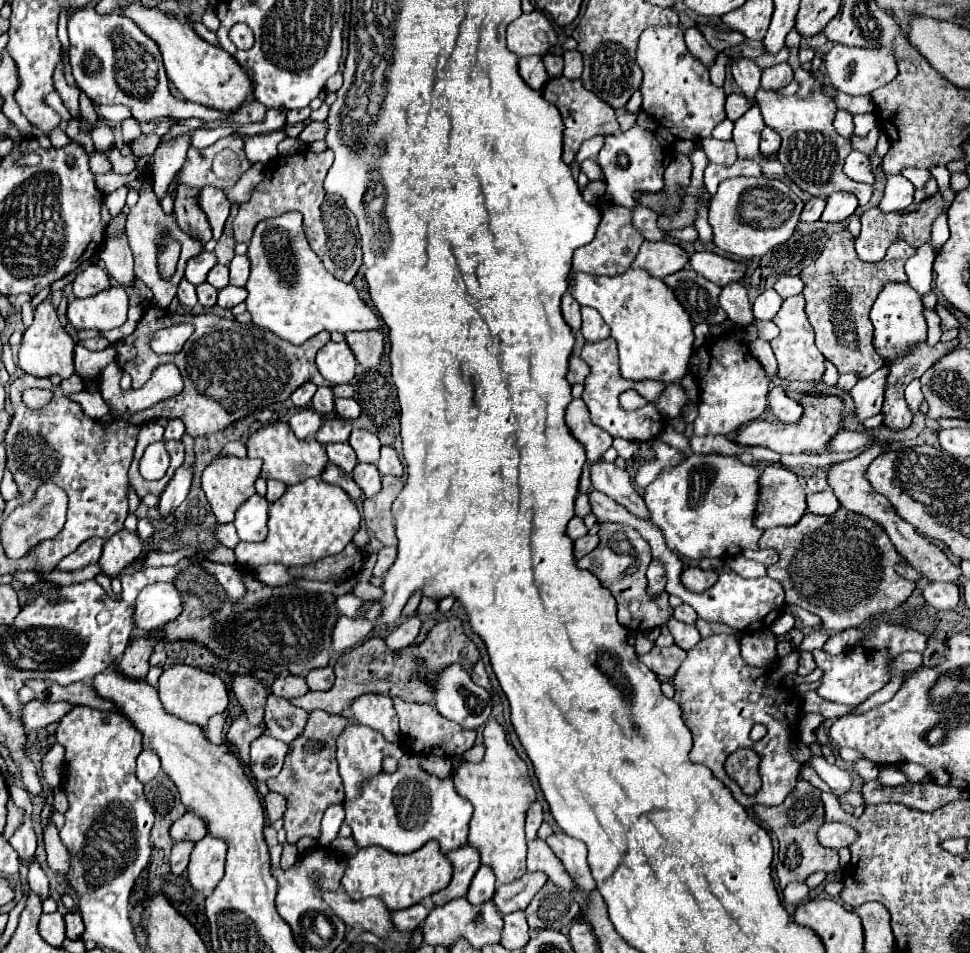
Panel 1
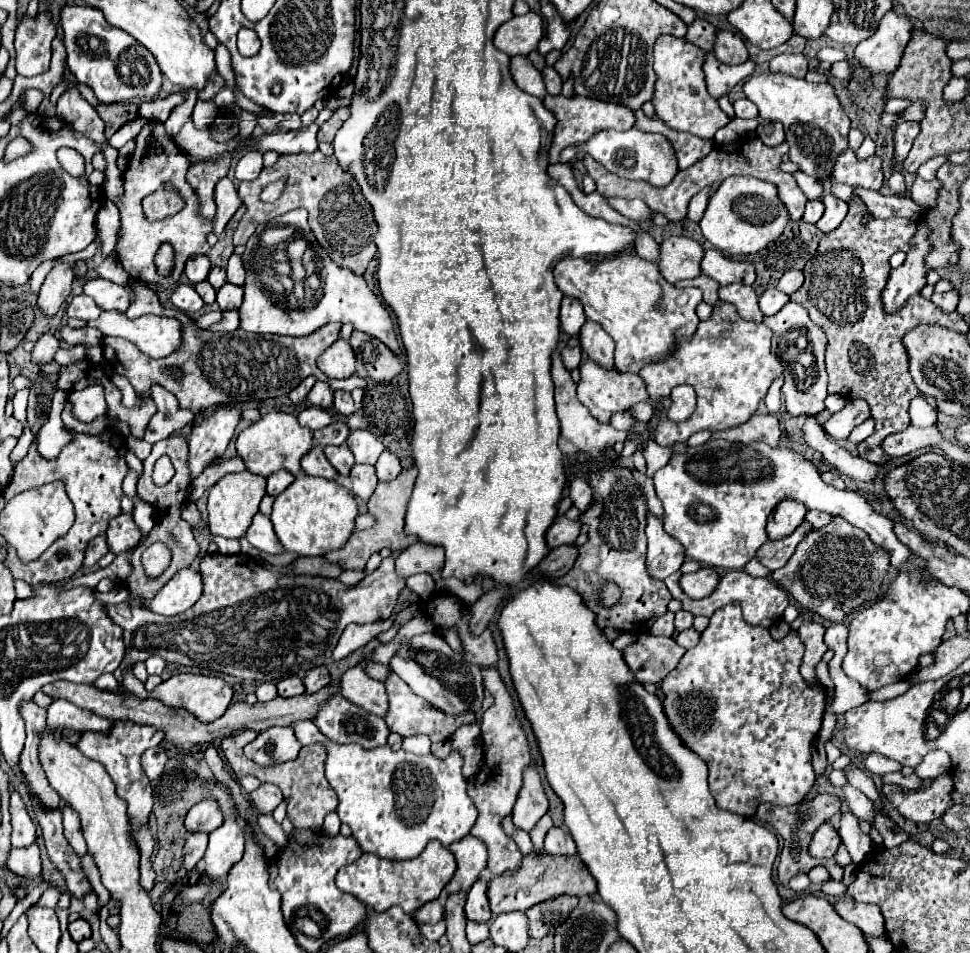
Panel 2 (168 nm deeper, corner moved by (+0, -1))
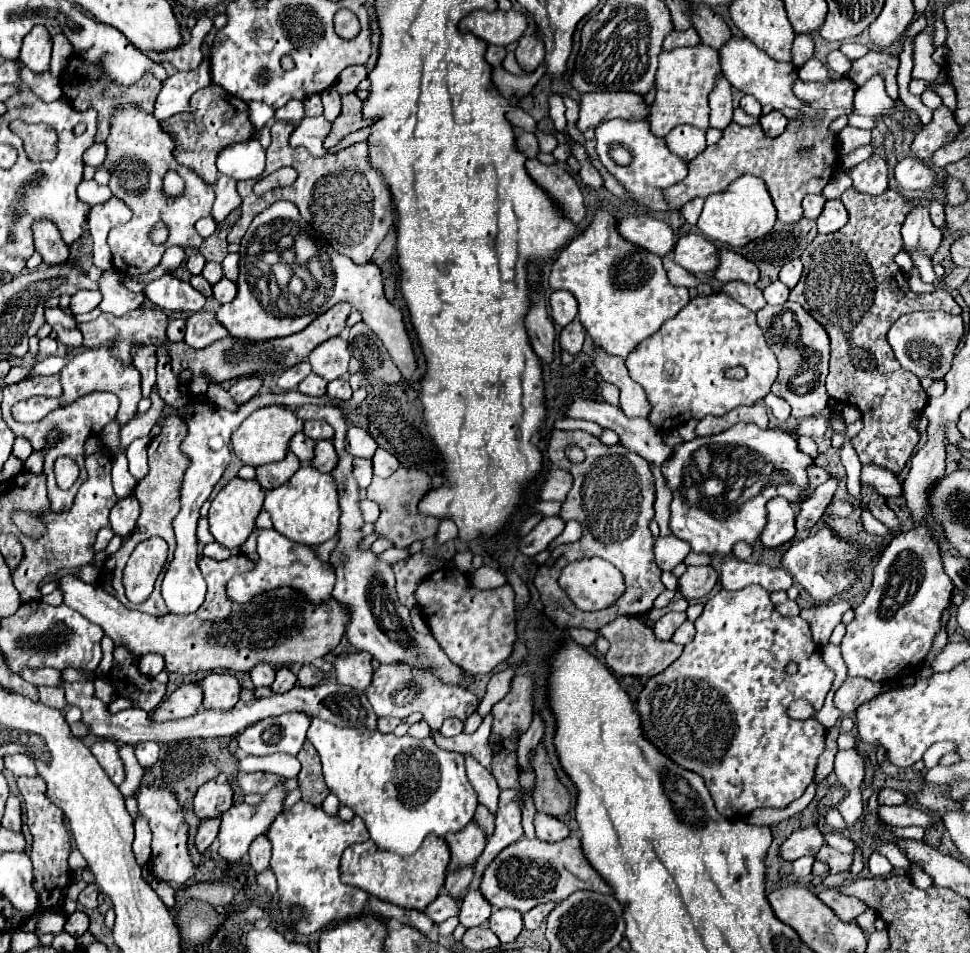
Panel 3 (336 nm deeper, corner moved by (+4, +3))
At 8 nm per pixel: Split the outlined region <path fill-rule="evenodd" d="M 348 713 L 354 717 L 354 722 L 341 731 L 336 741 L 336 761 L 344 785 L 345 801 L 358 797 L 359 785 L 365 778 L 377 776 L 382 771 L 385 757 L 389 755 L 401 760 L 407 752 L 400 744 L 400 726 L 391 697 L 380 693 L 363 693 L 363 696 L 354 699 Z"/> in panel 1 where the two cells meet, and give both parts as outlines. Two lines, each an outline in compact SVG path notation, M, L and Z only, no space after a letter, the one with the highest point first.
M363 693L356 697L348 711L354 722L375 729L387 741L400 742L400 726L391 697L380 693Z
M350 722L350 725L341 731L337 736L336 746L336 761L344 785L345 801L358 797L359 785L365 781L365 778L377 776L382 771L381 765L385 757L389 755L394 759L401 760L403 754L407 752L407 749L401 746L400 742L391 743L382 736L382 733L359 722Z

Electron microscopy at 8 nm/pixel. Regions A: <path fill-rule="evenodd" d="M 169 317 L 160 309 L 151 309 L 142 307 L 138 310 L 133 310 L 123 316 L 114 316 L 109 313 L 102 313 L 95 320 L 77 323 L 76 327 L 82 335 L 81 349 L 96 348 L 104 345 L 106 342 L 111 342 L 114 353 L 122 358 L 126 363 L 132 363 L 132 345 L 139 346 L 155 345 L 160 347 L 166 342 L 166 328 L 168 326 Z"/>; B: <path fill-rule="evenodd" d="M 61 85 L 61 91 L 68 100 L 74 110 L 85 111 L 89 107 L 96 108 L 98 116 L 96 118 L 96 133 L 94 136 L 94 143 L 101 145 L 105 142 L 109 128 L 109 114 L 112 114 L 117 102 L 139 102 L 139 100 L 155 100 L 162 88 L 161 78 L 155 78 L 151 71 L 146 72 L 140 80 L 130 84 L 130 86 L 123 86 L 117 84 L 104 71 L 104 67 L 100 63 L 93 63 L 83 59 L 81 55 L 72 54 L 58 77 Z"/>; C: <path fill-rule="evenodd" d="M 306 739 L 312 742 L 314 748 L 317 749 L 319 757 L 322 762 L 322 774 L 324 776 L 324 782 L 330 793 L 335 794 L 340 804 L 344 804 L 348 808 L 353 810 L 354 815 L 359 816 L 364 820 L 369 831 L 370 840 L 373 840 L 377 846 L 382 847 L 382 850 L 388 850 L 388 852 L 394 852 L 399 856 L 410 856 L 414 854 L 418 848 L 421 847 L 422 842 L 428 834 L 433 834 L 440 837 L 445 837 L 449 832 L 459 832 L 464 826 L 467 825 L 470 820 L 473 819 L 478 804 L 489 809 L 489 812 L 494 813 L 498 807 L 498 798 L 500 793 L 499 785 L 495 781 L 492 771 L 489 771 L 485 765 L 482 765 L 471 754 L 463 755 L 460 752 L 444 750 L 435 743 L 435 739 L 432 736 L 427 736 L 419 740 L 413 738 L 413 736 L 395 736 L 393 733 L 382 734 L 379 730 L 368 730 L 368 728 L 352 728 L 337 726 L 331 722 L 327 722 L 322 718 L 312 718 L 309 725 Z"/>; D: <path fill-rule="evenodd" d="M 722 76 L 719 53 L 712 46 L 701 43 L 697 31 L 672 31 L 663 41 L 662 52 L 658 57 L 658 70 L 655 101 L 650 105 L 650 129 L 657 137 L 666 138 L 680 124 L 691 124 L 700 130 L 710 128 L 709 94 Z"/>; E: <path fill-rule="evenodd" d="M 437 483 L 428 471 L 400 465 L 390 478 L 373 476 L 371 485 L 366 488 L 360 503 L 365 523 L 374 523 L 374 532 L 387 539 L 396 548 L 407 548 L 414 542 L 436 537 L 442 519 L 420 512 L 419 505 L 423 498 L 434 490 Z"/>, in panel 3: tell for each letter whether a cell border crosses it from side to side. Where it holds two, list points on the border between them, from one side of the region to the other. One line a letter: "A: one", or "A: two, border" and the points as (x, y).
A: one
B: one
C: two, border (464, 755), (465, 773), (480, 803)
D: two, border (700, 43), (680, 46), (670, 50), (662, 49)
E: two, border (364, 497), (374, 501), (379, 506), (379, 514), (374, 523)

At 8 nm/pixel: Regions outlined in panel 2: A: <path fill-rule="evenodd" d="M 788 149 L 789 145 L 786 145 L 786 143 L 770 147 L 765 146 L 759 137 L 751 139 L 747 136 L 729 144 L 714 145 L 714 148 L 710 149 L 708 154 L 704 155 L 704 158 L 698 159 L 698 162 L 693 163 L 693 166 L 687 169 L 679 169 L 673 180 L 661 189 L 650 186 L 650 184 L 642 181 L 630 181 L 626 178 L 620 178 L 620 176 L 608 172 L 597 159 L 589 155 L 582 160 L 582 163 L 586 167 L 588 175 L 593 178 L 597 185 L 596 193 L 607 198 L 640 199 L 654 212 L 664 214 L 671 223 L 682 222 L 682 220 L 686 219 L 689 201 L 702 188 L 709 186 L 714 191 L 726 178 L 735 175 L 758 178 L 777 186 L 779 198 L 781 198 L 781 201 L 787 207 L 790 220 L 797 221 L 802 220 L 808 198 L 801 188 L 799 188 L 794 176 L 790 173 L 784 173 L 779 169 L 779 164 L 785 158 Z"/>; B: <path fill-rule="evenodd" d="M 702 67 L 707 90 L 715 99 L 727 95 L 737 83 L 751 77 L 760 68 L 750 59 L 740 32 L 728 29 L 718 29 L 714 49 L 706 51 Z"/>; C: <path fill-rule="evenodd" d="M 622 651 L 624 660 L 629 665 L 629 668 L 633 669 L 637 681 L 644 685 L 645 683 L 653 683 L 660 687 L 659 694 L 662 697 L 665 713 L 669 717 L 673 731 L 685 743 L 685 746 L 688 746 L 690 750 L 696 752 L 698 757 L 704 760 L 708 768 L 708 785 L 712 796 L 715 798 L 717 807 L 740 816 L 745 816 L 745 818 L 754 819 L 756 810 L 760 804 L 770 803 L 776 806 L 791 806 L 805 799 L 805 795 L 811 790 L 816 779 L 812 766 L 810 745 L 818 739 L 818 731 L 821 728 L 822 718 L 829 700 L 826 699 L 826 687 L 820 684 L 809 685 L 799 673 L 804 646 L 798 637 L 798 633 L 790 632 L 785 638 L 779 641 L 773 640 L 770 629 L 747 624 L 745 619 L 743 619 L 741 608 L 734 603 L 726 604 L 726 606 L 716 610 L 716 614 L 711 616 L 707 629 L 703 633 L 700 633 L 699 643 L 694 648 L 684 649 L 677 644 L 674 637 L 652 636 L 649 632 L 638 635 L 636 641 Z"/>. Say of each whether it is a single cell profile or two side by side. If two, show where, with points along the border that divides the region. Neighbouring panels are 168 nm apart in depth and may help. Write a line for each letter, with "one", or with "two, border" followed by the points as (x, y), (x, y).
A: one
B: two, border (711, 51), (723, 63), (736, 65), (749, 59)
C: two, border (686, 649), (674, 668), (662, 680), (659, 686)

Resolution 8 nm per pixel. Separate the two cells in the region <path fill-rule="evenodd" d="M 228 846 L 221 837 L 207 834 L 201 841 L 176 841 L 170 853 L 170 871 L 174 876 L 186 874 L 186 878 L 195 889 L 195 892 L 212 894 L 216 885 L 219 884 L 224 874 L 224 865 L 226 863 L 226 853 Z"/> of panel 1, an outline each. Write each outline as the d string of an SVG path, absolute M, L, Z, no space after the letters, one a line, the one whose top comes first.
M211 834L196 842L185 872L195 892L212 894L223 877L227 850L226 841Z
M176 841L170 853L170 871L174 876L180 876L186 872L189 865L191 852L195 848L196 841Z

